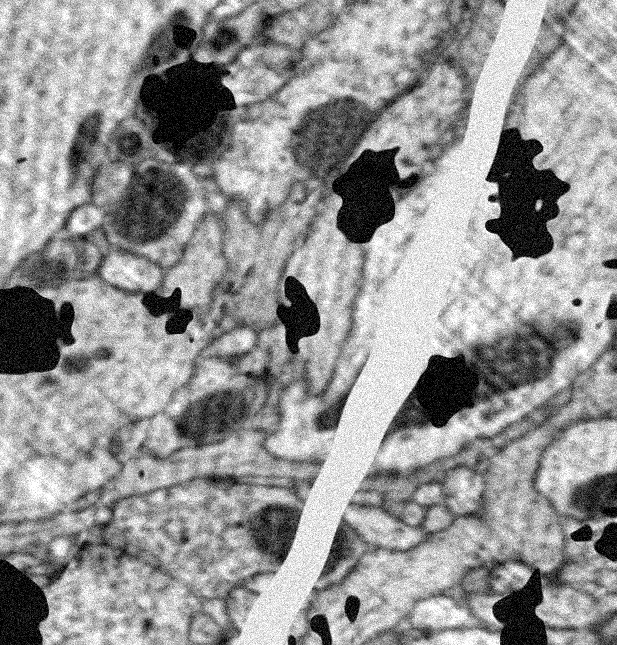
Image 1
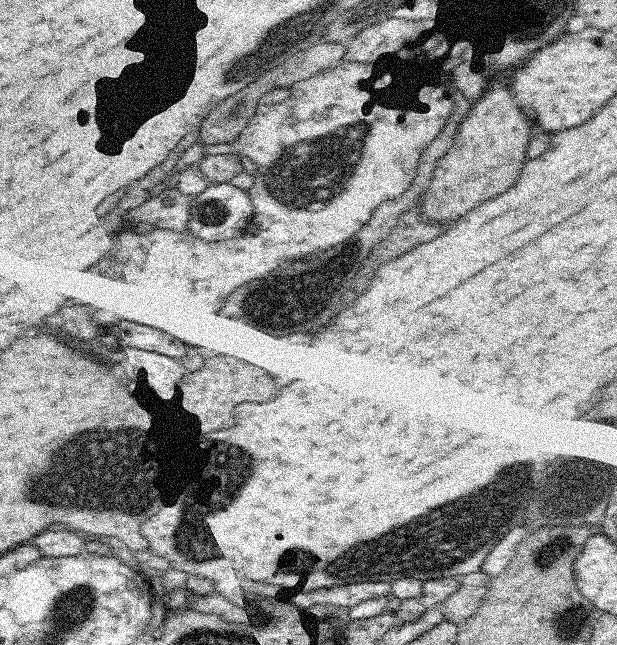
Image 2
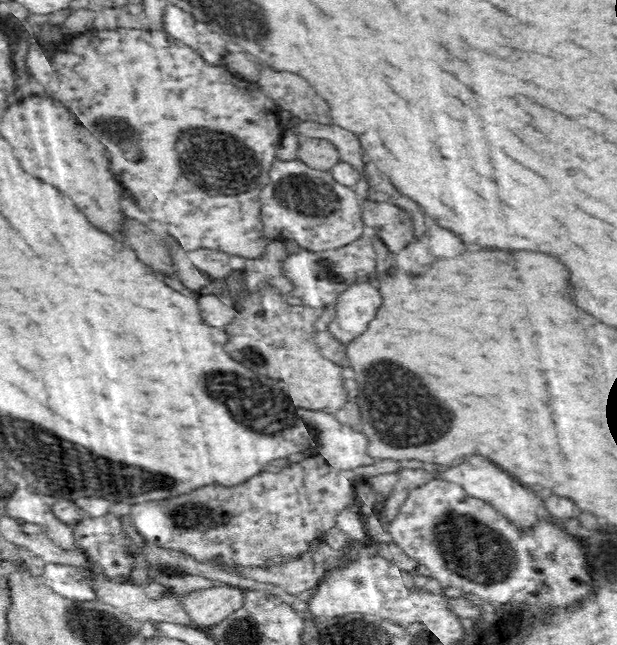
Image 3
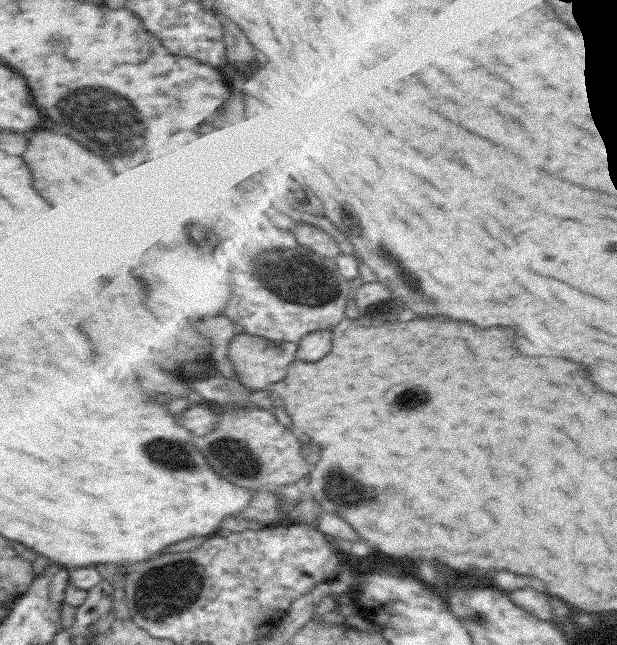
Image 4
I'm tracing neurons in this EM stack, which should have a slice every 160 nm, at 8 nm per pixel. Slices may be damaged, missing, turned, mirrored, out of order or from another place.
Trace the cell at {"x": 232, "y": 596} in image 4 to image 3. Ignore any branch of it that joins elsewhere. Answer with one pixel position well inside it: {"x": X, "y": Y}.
{"x": 292, "y": 509}

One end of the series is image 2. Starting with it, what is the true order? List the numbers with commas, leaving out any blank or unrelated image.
2, 3, 4, 1

